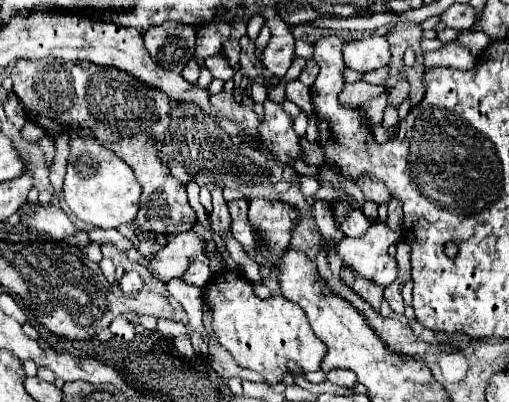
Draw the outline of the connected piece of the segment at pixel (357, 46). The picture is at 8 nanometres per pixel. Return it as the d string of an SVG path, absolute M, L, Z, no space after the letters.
M366 36L362 40L346 42L342 52L344 64L356 72L376 70L390 62L388 42L382 36Z

